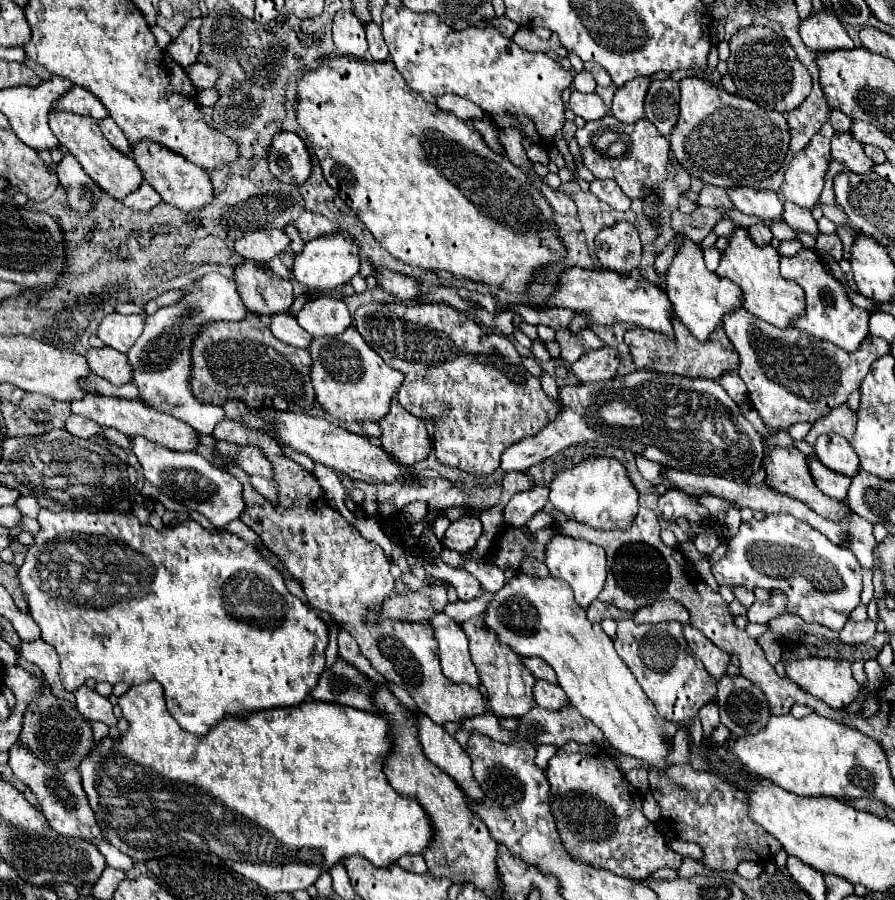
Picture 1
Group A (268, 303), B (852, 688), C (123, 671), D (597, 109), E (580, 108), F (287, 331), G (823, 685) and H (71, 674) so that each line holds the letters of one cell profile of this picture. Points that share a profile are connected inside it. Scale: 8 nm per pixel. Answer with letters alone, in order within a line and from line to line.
A
B G
C H
D E
F

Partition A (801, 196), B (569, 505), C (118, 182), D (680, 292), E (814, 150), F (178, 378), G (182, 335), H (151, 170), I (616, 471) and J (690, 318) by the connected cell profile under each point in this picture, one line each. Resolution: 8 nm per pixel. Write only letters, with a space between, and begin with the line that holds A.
A E
B I
C
D J
F G
H

